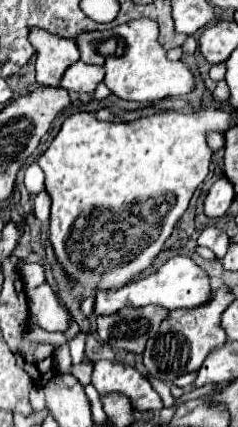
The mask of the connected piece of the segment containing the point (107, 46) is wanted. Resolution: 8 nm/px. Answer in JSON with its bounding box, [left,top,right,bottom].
[76,19,196,103]

